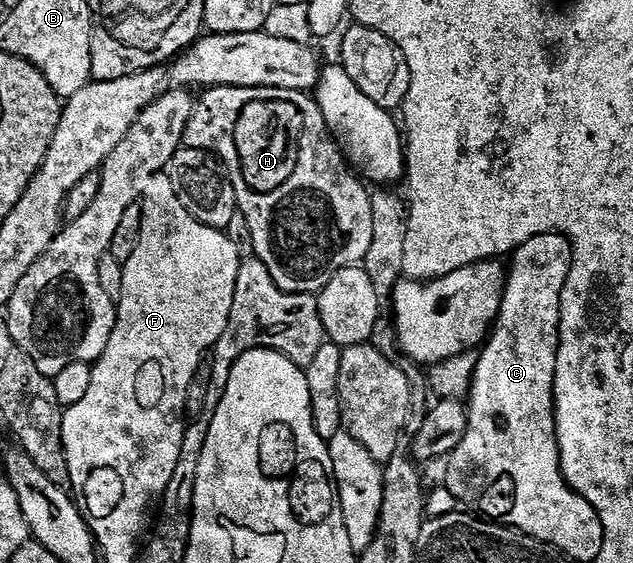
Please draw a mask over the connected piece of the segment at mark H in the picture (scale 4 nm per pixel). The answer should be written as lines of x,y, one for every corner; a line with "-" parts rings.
257,101
245,105
234,127
234,141
241,156
242,175
252,191
276,191
293,175
303,127
301,107
289,101

